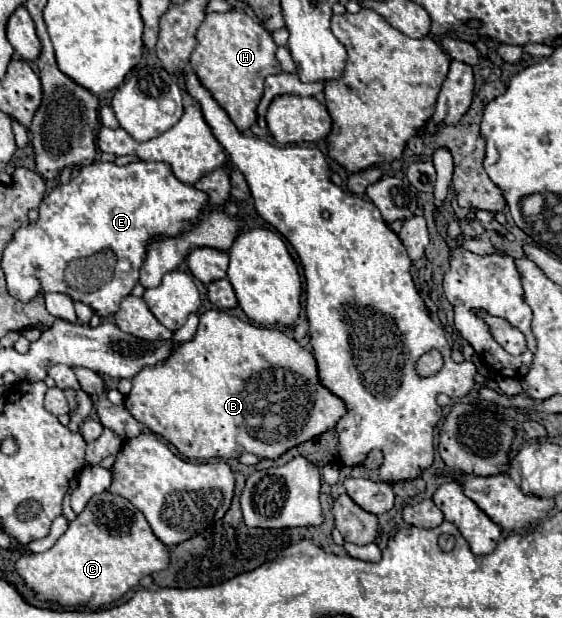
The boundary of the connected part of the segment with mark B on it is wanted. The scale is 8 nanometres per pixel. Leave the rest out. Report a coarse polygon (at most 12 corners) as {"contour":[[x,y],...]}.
{"contour":[[217,308],[125,408],[189,460],[277,460],[345,402]]}

